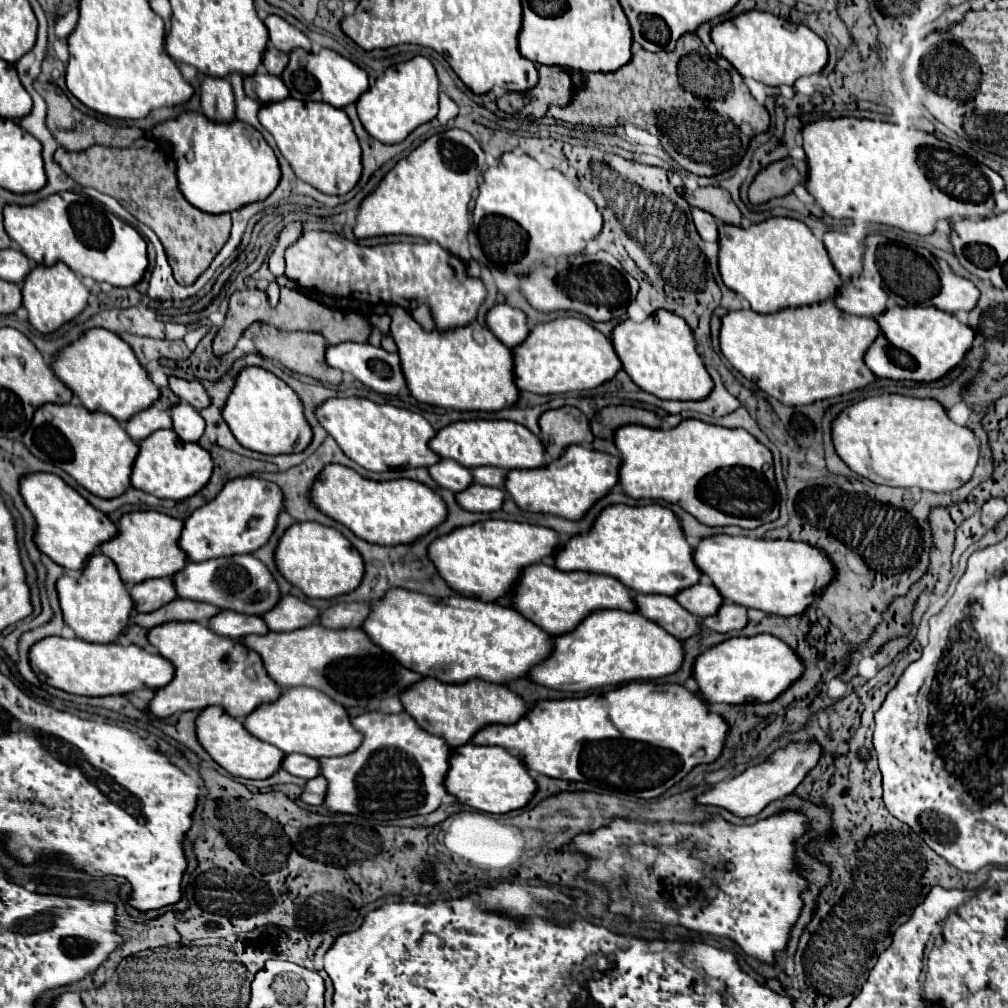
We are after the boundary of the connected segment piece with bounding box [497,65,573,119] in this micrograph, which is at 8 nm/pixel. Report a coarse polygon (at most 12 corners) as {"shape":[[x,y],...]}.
{"shape":[[539,67],[539,83],[505,93],[497,107],[509,115],[541,119],[551,105],[573,97],[561,67]]}

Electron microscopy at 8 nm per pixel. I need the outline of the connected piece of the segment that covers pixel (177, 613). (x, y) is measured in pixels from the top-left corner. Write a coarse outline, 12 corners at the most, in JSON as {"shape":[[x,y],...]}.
{"shape":[[175,599],[137,617],[145,629],[171,621],[209,623],[221,611],[209,603]]}

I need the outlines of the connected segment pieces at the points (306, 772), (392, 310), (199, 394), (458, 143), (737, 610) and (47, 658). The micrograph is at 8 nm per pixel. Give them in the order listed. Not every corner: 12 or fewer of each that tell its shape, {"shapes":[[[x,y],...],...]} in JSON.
{"shapes":[[[287,755],[283,769],[313,779],[321,775],[319,759]],[[389,305],[411,395],[457,411],[519,399],[513,349],[477,321],[423,331]],[[177,377],[169,379],[171,391],[197,411],[209,407],[205,387]],[[447,129],[363,199],[357,239],[417,235],[471,259],[485,153]],[[725,603],[719,615],[703,619],[705,627],[727,633],[749,623],[747,609]],[[45,637],[43,683],[83,697],[161,689],[175,675],[137,645]]]}

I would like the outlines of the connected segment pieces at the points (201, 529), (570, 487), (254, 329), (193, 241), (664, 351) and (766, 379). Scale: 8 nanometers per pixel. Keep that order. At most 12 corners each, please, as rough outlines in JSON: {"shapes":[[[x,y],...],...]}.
{"shapes":[[[229,481],[191,513],[179,545],[195,563],[269,541],[283,495]],[[571,445],[509,471],[521,509],[579,521],[617,485],[619,457]],[[253,323],[257,351],[287,369],[339,385],[343,373],[325,361],[315,331],[281,331]],[[151,137],[57,149],[79,185],[151,227],[193,285],[229,239],[229,213],[193,207]],[[627,319],[611,339],[643,391],[677,401],[713,379],[685,319]],[[731,311],[721,351],[783,405],[865,389],[875,319]]]}

